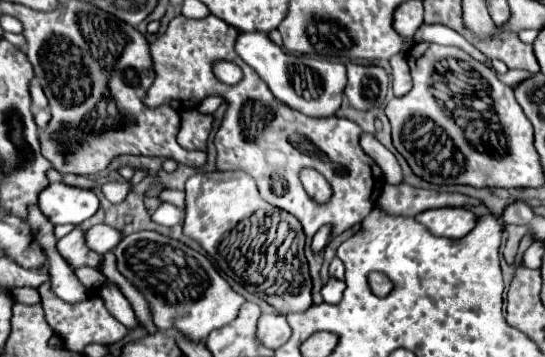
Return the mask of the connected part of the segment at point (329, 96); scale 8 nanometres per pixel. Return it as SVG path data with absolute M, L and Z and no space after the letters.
M263 32L239 34L235 50L243 58L243 62L249 64L259 74L259 78L269 86L273 96L285 102L289 108L317 118L317 116L333 116L341 106L341 96L347 82L345 64L329 58L307 58L287 54L283 48L273 44L269 36Z

